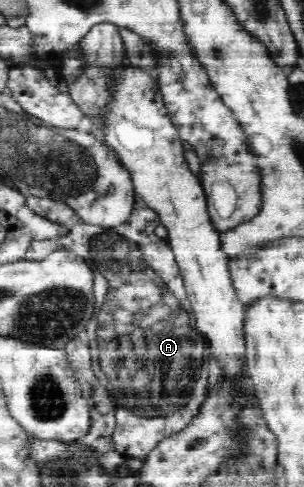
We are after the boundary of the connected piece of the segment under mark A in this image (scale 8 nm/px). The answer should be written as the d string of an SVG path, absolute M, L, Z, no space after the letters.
M26 196L26 199L30 209L63 229L68 236L33 240L25 258L40 261L52 251L64 248L80 256L94 274L95 310L85 327L88 337L84 337L84 341L88 341L88 349L92 349L91 369L100 381L104 381L104 389L108 389L108 397L112 397L116 409L118 427L113 433L116 451L126 458L146 459L160 445L160 441L183 432L199 417L204 405L207 405L209 390L213 389L215 381L208 338L194 327L193 303L188 299L176 254L169 241L158 237L154 231L161 223L159 215L135 199L134 210L124 223L104 228L86 223L65 202L38 196Z

